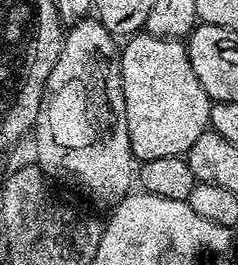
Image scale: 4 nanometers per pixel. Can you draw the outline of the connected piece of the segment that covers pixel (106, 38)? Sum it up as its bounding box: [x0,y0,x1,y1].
[32,16,135,208]

